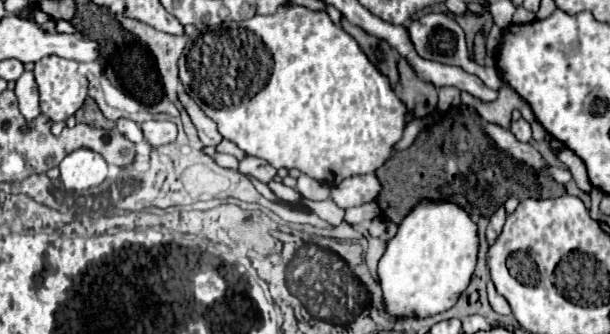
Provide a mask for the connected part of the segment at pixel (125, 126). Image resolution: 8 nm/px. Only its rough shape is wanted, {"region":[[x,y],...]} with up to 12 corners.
{"region":[[118,119],[116,129],[134,143],[144,141],[140,125]]}

